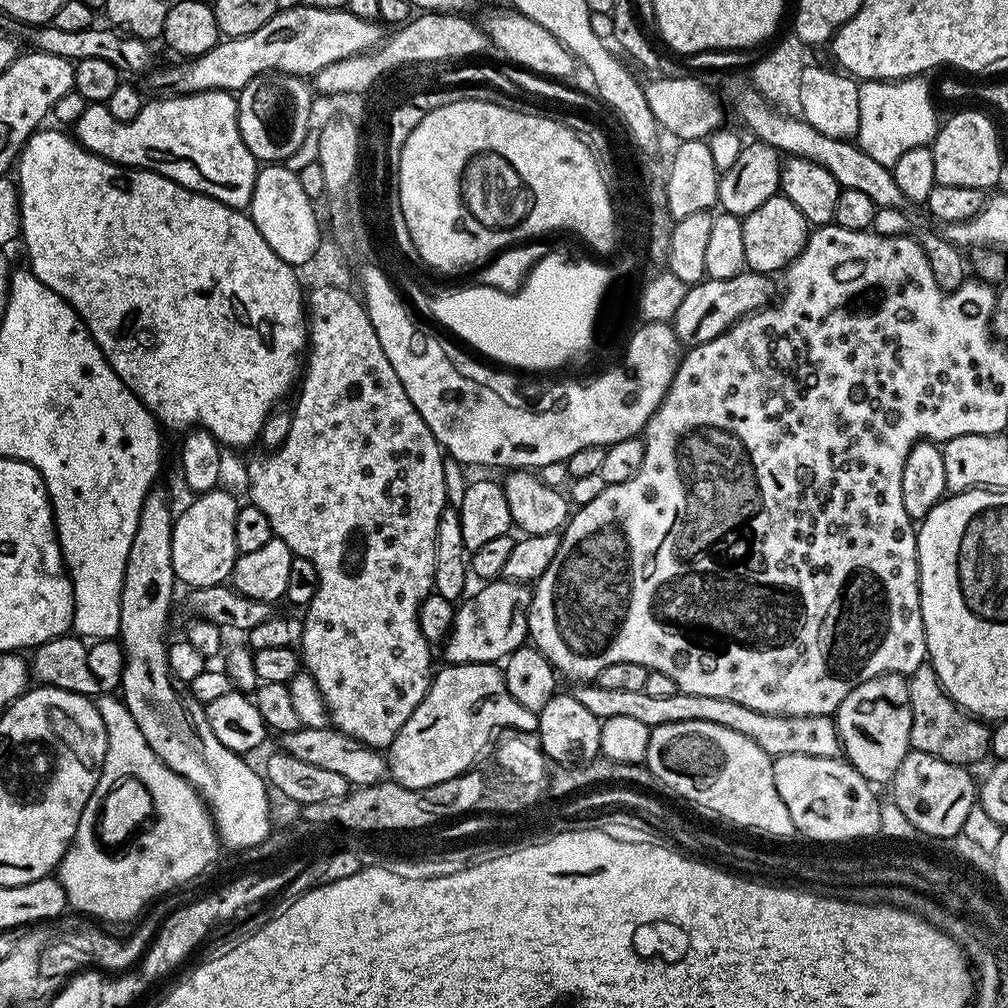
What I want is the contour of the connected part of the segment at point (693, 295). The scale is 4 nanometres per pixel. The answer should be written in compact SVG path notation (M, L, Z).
M745 270L734 278L705 278L700 283L691 285L686 298L682 298L682 306L678 306L675 320L671 321L677 340L688 348L710 342L710 338L718 338L736 320L749 316L759 308L767 308L778 292L778 288L772 285L772 280L771 275L763 272Z

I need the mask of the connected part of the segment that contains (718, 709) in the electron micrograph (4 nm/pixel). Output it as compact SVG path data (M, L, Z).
M592 682L581 683L577 688L580 689L575 689L576 700L602 722L610 718L635 718L638 722L646 722L650 729L670 722L714 722L730 730L738 730L738 734L746 734L773 758L784 754L839 757L842 752L840 735L836 732L836 721L832 716L775 716L755 712L729 700L702 698L679 690L666 698L654 698L644 690L606 690Z

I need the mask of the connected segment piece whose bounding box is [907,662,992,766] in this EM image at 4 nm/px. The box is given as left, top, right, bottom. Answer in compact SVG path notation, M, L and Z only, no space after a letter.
M925 662L907 677L908 689L910 690L910 742L912 748L922 754L934 754L951 764L973 766L985 755L989 755L992 746L992 728L985 721L968 715L963 708L958 708L956 703L948 696L948 691L940 684L940 679L932 669L931 663Z

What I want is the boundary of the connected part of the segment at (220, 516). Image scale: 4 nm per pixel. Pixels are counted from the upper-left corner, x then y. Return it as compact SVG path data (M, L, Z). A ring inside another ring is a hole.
M217 486L211 492L202 492L180 512L180 517L172 524L172 537L166 544L174 574L185 589L218 586L231 577L236 558L240 555L238 542L234 539L234 522L238 518L241 505L237 497Z

